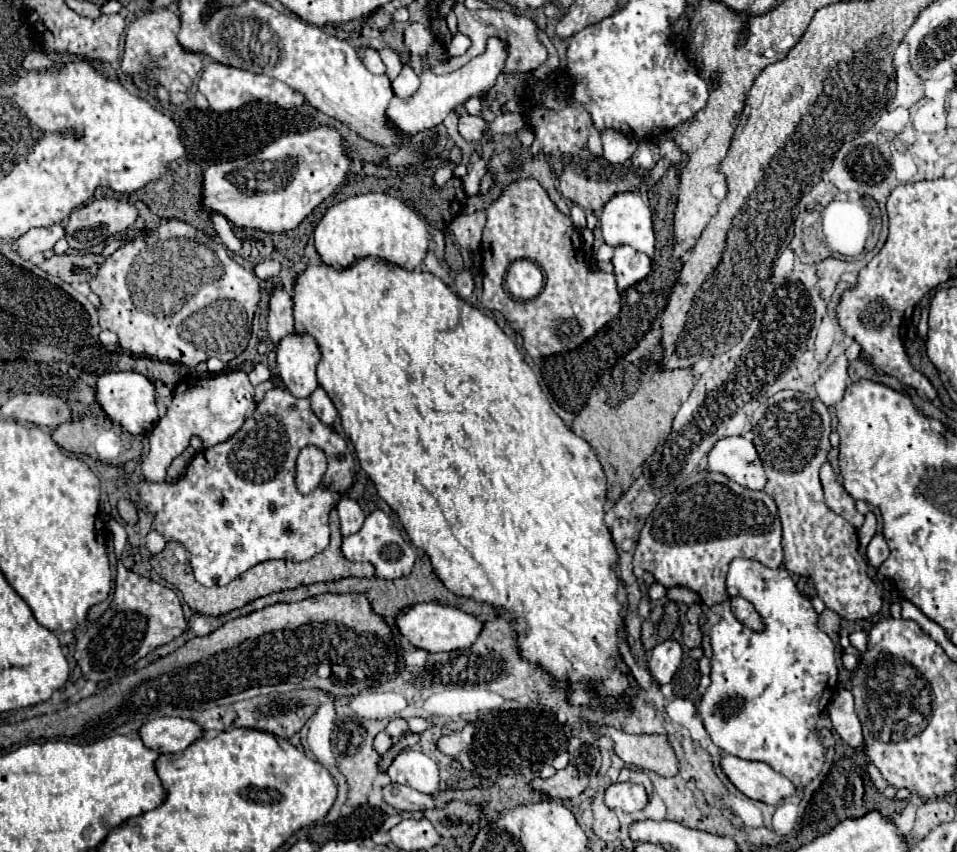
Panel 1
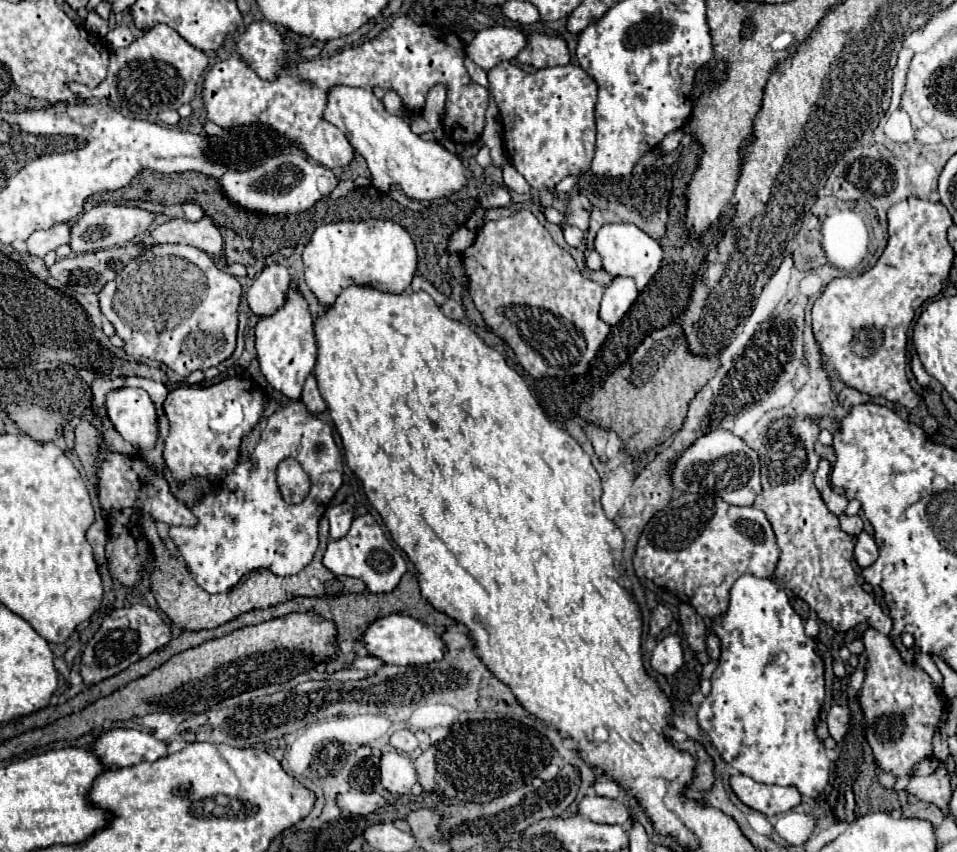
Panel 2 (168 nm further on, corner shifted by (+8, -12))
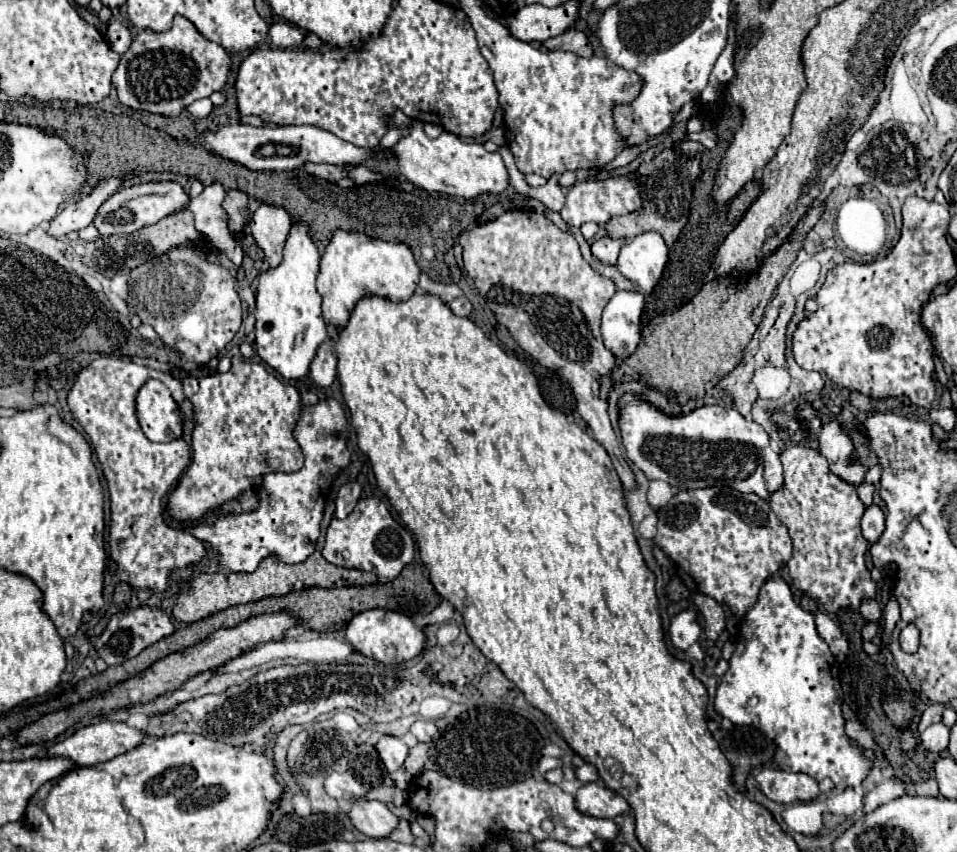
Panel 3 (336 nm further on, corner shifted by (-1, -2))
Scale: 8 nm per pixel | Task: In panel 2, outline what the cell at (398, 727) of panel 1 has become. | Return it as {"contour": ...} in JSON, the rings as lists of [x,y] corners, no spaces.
{"contour":[[[400,729],[392,735],[390,747],[398,749],[398,751],[404,751],[404,753],[414,753],[420,747],[420,743],[418,743],[418,739],[414,737],[414,733],[410,729]]]}

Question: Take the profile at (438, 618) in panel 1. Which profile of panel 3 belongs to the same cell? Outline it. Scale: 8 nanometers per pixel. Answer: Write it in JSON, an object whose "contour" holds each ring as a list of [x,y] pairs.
{"contour":[[[369,609],[355,615],[345,629],[345,637],[355,647],[355,651],[373,657],[377,661],[383,661],[384,664],[398,664],[413,659],[423,653],[427,643],[423,627],[415,625],[415,621],[407,615],[387,611],[387,609]]]}

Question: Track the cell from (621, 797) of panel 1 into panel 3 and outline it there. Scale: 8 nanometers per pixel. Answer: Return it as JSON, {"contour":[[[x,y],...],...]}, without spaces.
{"contour":[[[587,783],[583,785],[577,795],[577,809],[585,815],[591,817],[607,817],[613,819],[625,811],[629,811],[629,803],[615,791],[611,791],[609,787],[605,787],[603,783]]]}

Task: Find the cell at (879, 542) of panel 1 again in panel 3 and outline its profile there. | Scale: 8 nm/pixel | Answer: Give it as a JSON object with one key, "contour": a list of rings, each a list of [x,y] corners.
{"contour":[[[877,505],[865,509],[865,515],[861,519],[861,531],[869,543],[877,543],[877,537],[881,537],[881,533],[885,531],[885,517]]]}

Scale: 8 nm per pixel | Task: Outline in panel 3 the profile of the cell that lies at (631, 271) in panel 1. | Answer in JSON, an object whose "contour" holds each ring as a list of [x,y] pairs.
{"contour":[[[621,291],[609,299],[603,319],[601,333],[607,349],[617,357],[629,357],[641,339],[641,313],[643,313],[643,293],[641,291]]]}

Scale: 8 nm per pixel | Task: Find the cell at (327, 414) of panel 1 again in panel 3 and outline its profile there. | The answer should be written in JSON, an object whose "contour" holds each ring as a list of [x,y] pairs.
{"contour":[[[327,341],[317,349],[309,375],[319,387],[331,387],[331,383],[335,381],[335,369],[337,369],[337,357],[333,353],[331,343]]]}

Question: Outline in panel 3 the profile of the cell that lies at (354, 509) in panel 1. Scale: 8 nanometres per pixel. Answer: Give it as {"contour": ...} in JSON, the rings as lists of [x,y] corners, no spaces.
{"contour":[[[355,481],[345,483],[345,485],[339,489],[339,495],[337,495],[337,499],[335,499],[335,505],[337,505],[335,515],[337,515],[337,519],[345,519],[345,517],[355,509],[359,497],[361,497],[361,487],[359,487],[359,483],[355,483]]]}

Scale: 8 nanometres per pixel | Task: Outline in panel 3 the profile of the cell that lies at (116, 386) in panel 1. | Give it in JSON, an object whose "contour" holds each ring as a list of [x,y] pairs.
{"contour":[[[149,379],[137,393],[135,401],[137,421],[149,441],[173,441],[181,437],[181,413],[173,401],[169,389],[157,381]]]}

